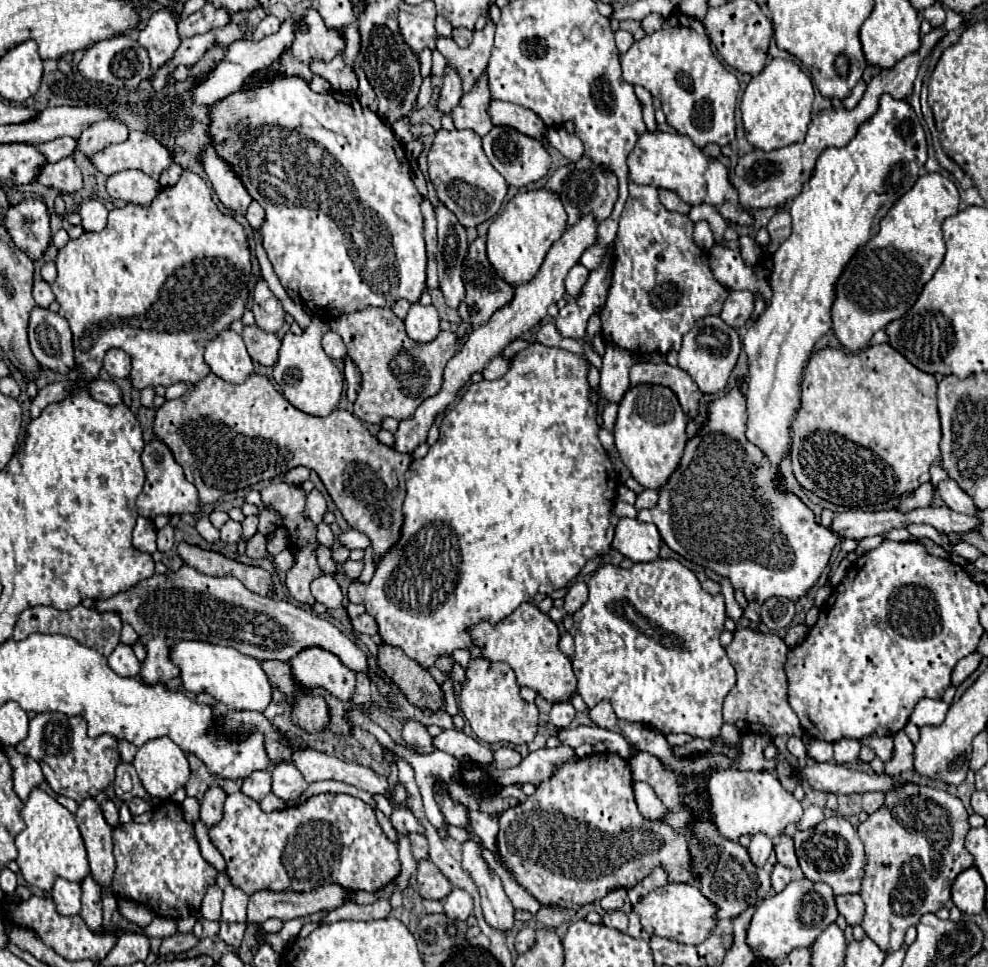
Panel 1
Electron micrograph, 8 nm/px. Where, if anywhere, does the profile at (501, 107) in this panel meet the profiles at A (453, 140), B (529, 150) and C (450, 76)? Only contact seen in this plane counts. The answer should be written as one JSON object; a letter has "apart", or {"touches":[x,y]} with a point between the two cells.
{"A":"apart","B":{"touches":[520,131]},"C":"apart"}

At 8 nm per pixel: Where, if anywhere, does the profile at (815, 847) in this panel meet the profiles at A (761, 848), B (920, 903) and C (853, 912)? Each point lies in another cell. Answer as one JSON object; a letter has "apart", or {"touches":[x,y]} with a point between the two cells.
{"A":"apart","B":{"touches":[865,857]},"C":{"touches":[848,893]}}

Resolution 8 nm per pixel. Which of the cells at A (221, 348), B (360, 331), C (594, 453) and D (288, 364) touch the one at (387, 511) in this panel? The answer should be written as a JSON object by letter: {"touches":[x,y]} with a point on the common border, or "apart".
{"A":{"touches":[230,382]},"B":{"touches":[356,416]},"C":{"touches":[401,511]},"D":{"touches":[302,410]}}

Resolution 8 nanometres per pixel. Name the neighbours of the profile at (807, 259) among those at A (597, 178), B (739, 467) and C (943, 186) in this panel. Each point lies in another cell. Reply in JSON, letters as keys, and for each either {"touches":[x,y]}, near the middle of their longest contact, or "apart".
{"A":"apart","B":{"touches":[750,441]},"C":{"touches":[864,245]}}

